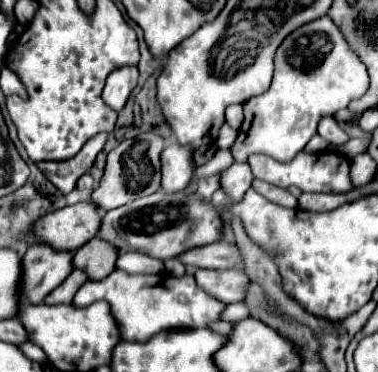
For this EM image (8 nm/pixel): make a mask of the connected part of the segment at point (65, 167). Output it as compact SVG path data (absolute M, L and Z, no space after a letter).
M96 134L74 158L64 162L38 162L38 168L62 194L68 194L76 188L78 178L92 168L96 154L104 148L104 142L106 134Z

